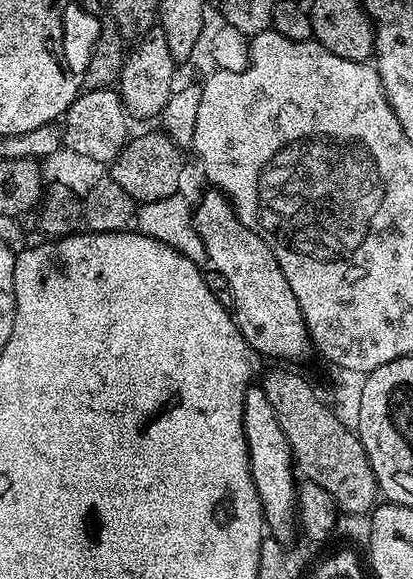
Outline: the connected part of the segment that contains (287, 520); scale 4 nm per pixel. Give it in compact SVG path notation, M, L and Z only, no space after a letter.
M251 385L244 393L244 433L248 441L248 461L252 469L252 481L262 502L262 518L269 534L281 543L289 544L296 535L298 510L298 483L293 453L288 439L276 421L275 410L264 395L260 385Z

